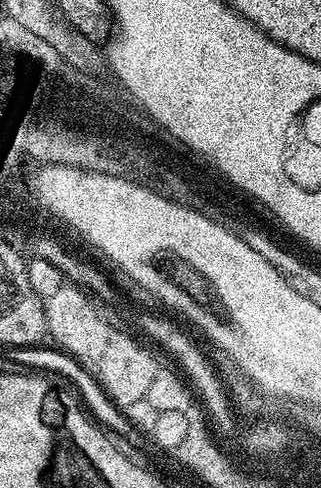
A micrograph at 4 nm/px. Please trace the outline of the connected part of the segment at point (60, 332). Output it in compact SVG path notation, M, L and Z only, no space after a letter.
M66 284L58 288L58 293L44 302L47 337L52 337L52 342L60 350L84 366L86 372L108 394L113 404L125 408L147 397L150 384L154 384L158 373L156 358L147 350L148 346L133 337L127 329L119 330L118 327L103 322L88 301L89 295L78 286Z

